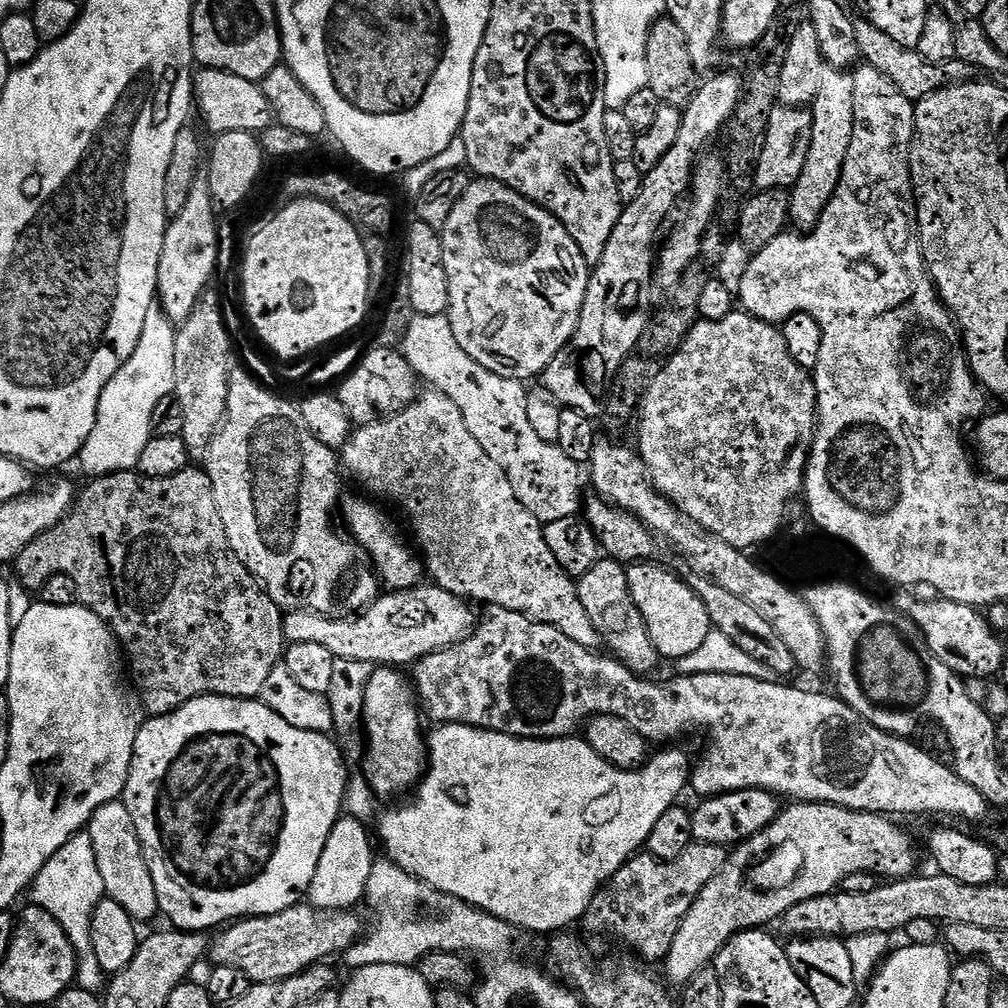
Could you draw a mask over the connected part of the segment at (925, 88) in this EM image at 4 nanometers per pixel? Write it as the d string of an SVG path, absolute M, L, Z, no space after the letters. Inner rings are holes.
M863 18L856 20L856 29L863 63L874 66L874 70L882 70L882 74L886 74L886 78L890 78L890 82L894 82L894 86L898 86L898 90L902 90L902 94L913 102L918 102L943 88L949 88L951 84L967 84L977 79L978 69L970 66L970 62L962 62L957 59L930 62L926 58L922 58L922 54L915 48L907 48L899 42L894 42L894 38L890 38L890 34L882 34L882 30L878 30L878 26L874 26Z

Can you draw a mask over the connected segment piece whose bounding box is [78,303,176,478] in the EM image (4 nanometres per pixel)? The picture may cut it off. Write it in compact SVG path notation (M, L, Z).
M152 304L146 314L142 335L122 369L107 383L99 399L94 430L80 451L78 464L89 477L108 476L110 473L133 471L152 437L151 422L157 404L175 393L174 342L176 328L159 306Z

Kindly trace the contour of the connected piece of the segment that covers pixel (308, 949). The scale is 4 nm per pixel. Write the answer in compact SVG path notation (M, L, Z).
M301 902L293 908L282 910L273 916L250 916L243 920L237 920L231 926L225 927L217 940L213 939L210 944L210 960L213 965L221 968L233 968L242 970L253 984L265 984L266 982L278 982L300 972L327 961L327 956L339 957L348 948L354 946L361 938L360 920L357 913L352 910L343 912L323 912L317 910L311 903Z

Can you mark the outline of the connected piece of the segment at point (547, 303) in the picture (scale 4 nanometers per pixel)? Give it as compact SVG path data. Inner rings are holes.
M476 178L469 183L466 194L458 198L458 206L454 206L450 218L446 218L440 241L450 282L446 315L458 346L478 366L486 366L486 370L494 370L502 378L528 382L531 376L539 377L580 325L590 265L582 258L576 239L558 218L518 195L513 188L496 180Z

